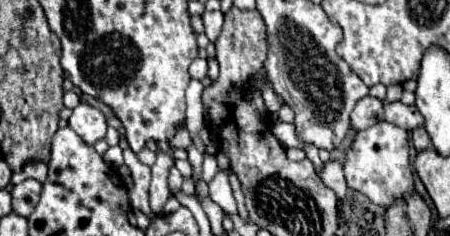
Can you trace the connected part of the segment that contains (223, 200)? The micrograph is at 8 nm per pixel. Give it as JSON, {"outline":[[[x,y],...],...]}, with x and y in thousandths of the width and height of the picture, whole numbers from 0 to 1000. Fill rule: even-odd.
{"outline":[[[487,636],[480,653],[480,678],[484,695],[484,729],[480,750],[462,775],[467,792],[467,835],[476,860],[484,860],[502,903],[516,903],[516,911],[529,911],[529,877],[524,877],[524,852],[520,852],[520,826],[516,826],[516,801],[511,801],[511,775],[507,775],[507,716],[511,716],[511,674],[507,657]]]}

